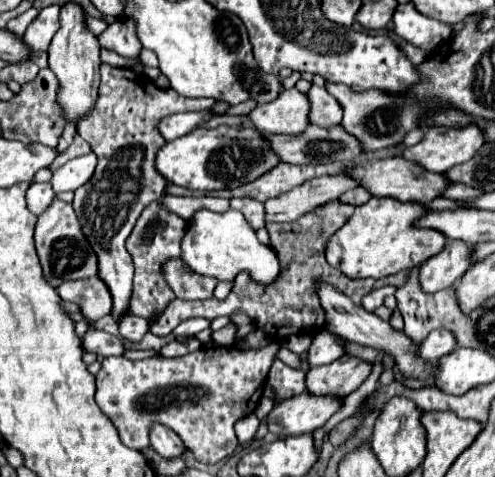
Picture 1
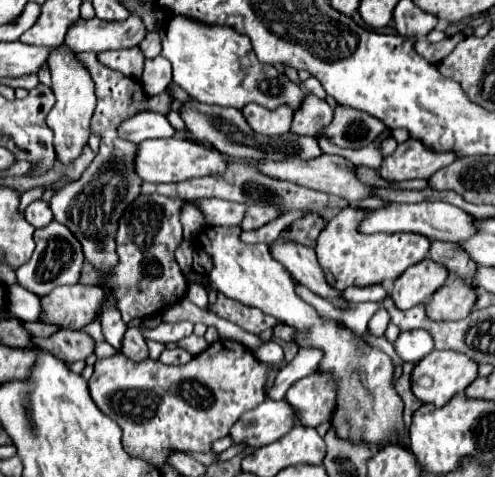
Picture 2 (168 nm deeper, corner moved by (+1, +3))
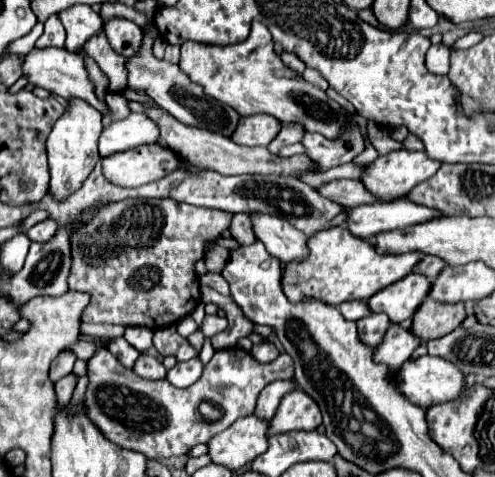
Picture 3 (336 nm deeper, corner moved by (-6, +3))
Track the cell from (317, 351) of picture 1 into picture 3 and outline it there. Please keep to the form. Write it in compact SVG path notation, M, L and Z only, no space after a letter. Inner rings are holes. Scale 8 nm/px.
M289 378L289 380L279 380L279 382L271 382L271 384L261 392L261 396L259 396L259 400L257 400L255 414L261 416L261 418L271 420L271 418L275 416L275 412L277 412L277 406L279 406L281 398L283 398L287 392L295 390L295 388L297 388L297 382L295 382L293 378Z

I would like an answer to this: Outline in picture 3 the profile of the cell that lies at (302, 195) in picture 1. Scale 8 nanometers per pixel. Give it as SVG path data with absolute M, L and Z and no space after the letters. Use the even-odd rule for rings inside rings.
M239 212L233 216L233 222L231 222L231 236L247 246L247 244L253 244L255 242L255 232L253 232L253 222L251 222L251 216L247 212Z

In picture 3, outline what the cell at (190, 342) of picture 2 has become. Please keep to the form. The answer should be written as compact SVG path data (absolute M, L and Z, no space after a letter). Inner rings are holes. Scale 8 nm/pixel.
M173 324L157 328L155 336L153 336L153 344L163 356L175 356L179 362L197 356L197 350L191 346L191 342L187 338L179 336L179 332Z

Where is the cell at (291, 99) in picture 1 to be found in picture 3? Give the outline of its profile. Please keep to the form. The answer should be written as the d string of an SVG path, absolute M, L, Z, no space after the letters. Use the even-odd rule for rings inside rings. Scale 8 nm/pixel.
M253 114L239 120L239 128L235 130L235 136L231 140L237 140L237 144L243 146L267 146L283 128L275 116L269 114Z

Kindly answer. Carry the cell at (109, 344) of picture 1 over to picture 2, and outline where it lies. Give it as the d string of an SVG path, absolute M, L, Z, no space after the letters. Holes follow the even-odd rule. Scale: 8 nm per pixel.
M58 330L52 336L46 337L33 335L33 341L66 364L86 360L94 352L92 338L80 330Z

